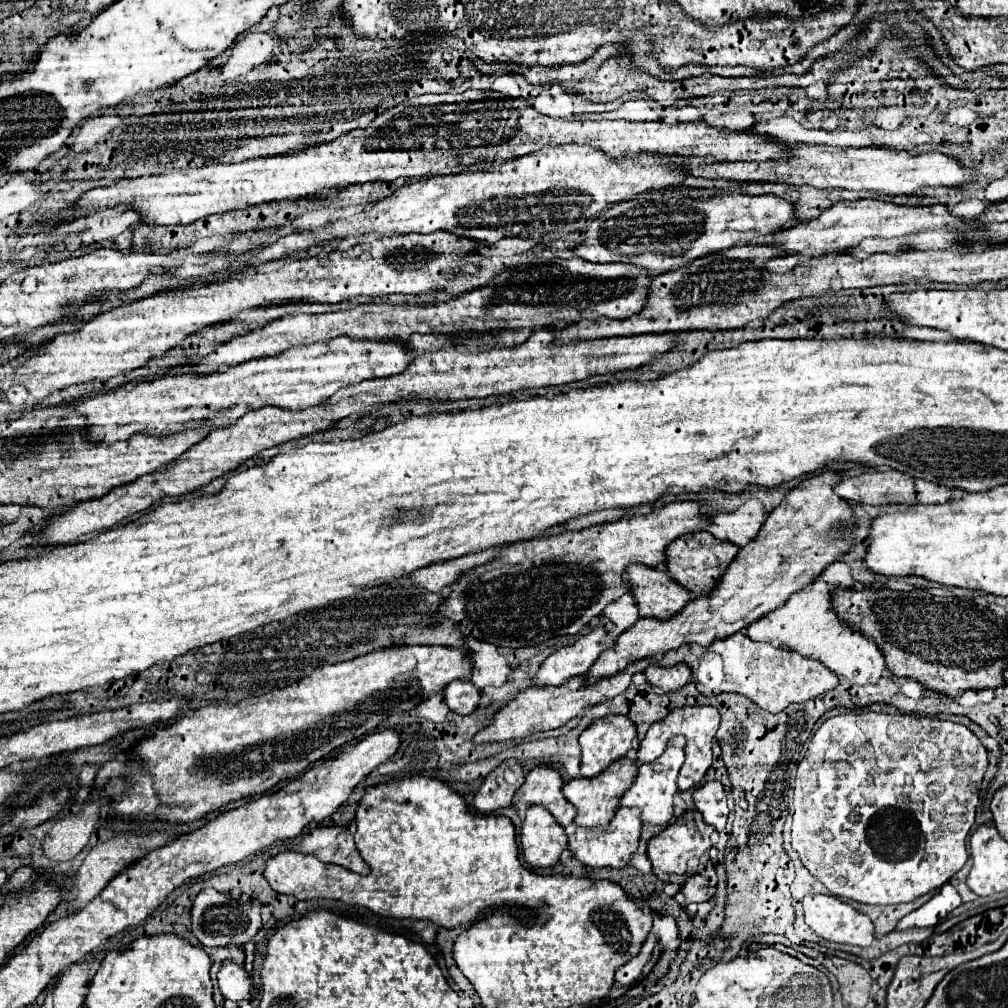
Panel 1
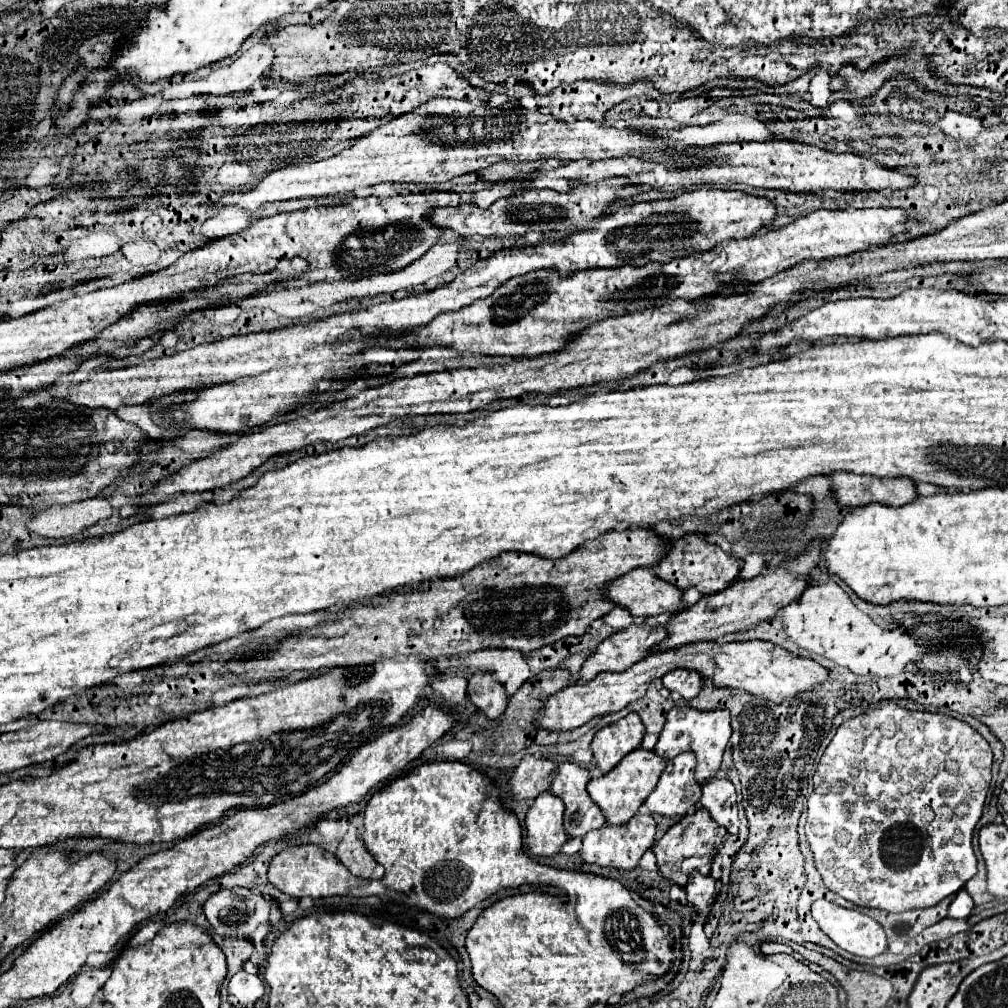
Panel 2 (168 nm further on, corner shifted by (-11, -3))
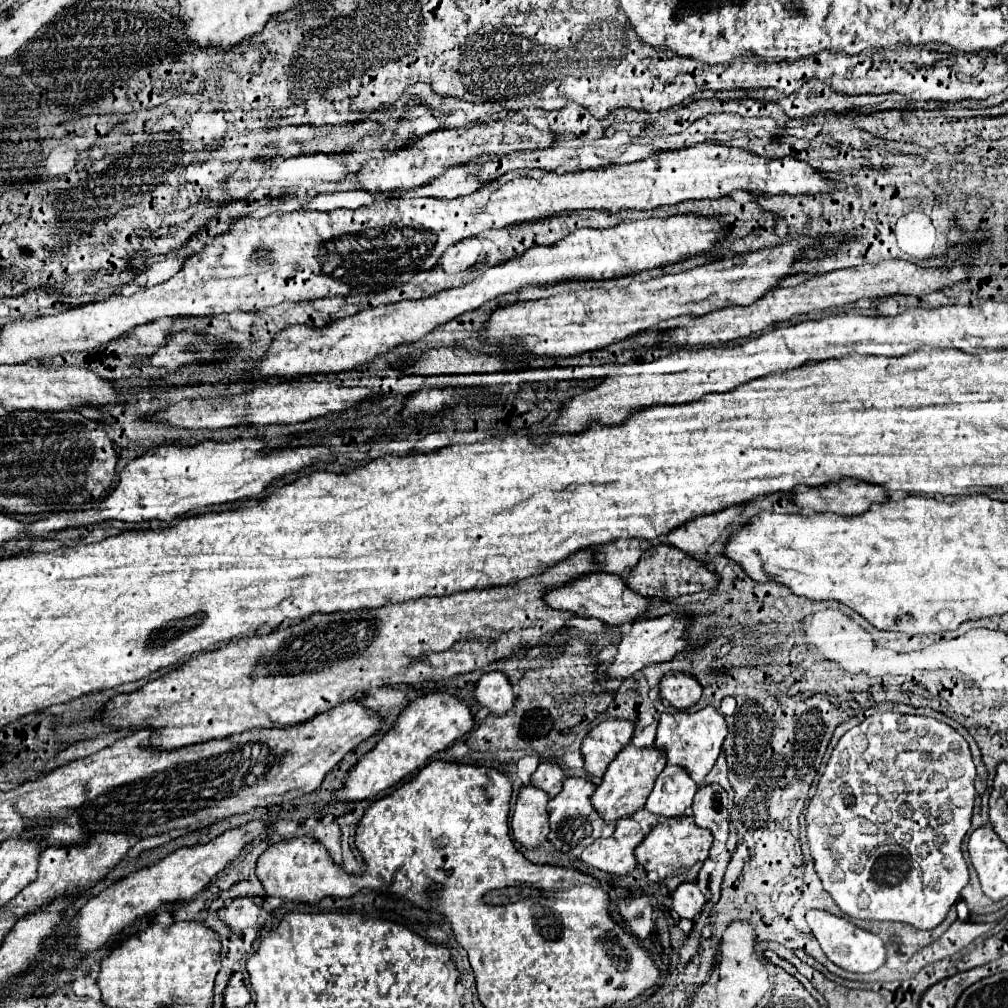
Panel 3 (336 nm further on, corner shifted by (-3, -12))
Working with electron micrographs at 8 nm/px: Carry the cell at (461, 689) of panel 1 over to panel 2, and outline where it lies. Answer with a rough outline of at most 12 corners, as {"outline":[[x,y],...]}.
{"outline":[[489,673],[469,679],[467,697],[487,719],[507,707],[503,685]]}

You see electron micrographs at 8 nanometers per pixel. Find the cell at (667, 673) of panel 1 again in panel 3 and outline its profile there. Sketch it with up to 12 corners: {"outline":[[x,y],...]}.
{"outline":[[667,672],[661,698],[687,710],[701,698],[701,684],[685,672]]}

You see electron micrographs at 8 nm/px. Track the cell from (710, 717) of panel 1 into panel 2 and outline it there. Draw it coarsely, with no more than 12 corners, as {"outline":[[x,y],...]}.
{"outline":[[673,707],[655,755],[695,751],[699,783],[721,767],[727,709]]}

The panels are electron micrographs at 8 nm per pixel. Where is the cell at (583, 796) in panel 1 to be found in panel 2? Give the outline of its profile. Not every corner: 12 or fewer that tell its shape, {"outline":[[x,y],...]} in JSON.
{"outline":[[637,747],[589,781],[607,823],[623,825],[667,761]]}

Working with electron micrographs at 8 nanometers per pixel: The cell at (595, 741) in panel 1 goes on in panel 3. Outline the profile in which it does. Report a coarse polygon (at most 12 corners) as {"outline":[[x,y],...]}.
{"outline":[[607,718],[581,744],[587,774],[601,778],[631,742],[633,722]]}

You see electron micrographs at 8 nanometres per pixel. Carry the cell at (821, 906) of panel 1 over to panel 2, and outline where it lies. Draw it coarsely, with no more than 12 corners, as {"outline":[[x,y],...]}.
{"outline":[[819,899],[811,905],[821,931],[841,949],[877,957],[883,927],[857,909]]}

